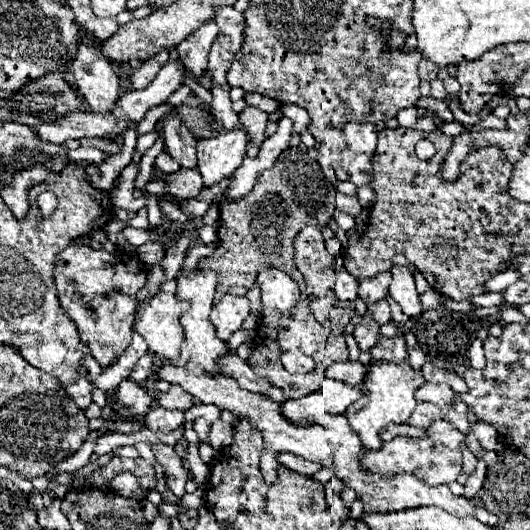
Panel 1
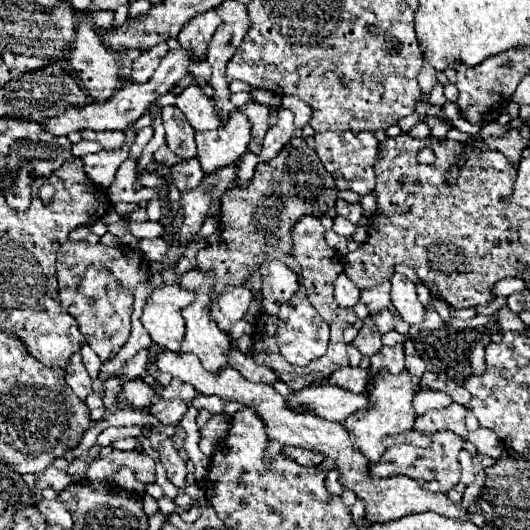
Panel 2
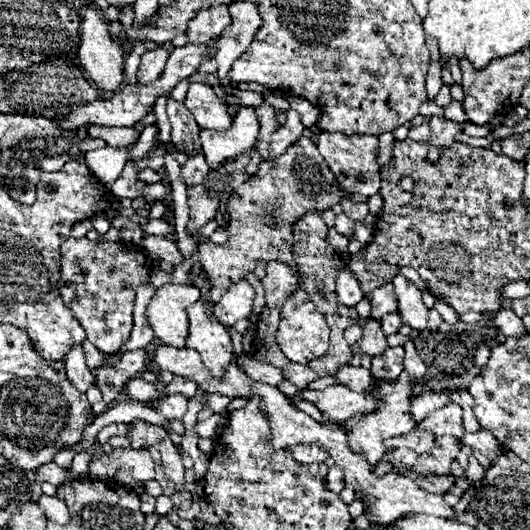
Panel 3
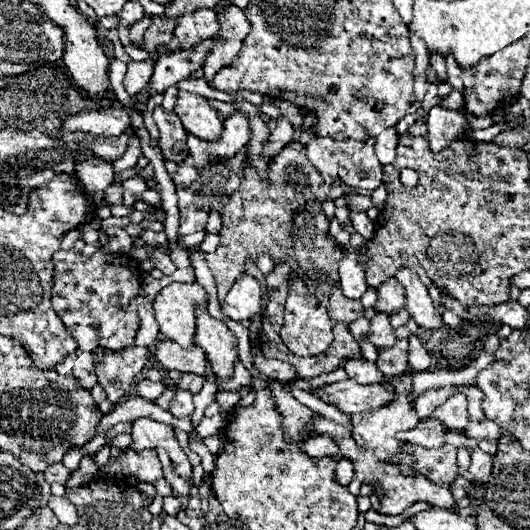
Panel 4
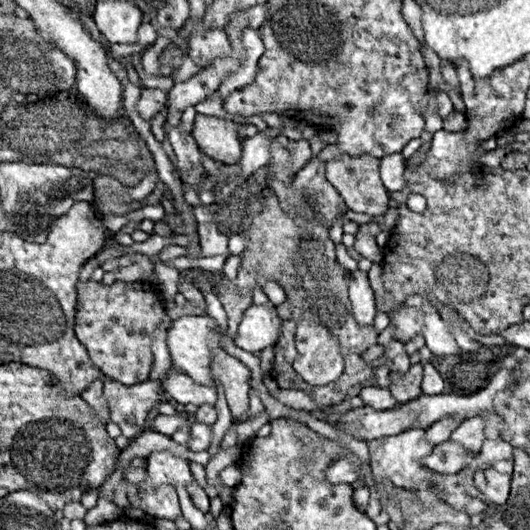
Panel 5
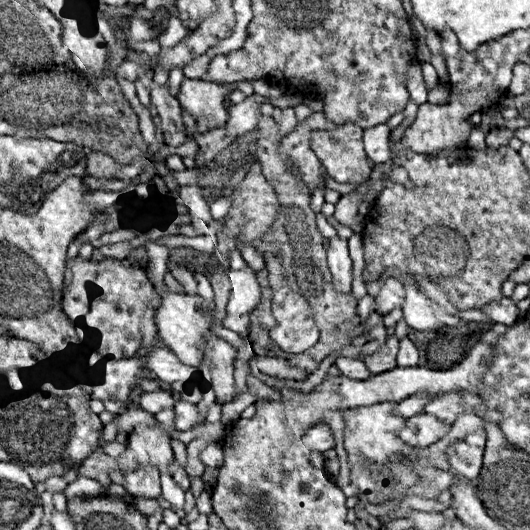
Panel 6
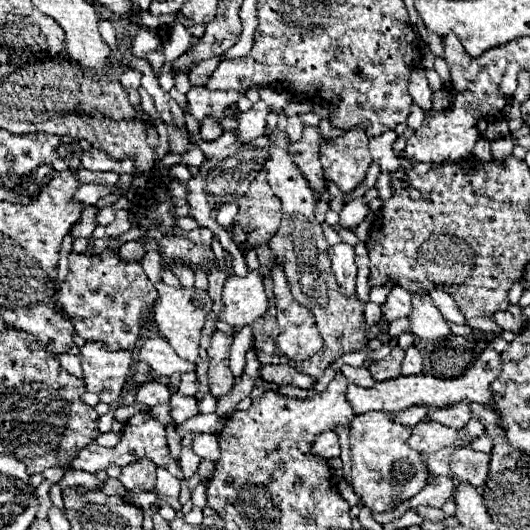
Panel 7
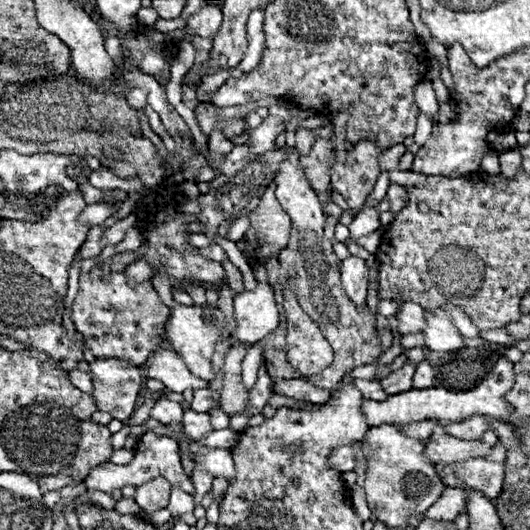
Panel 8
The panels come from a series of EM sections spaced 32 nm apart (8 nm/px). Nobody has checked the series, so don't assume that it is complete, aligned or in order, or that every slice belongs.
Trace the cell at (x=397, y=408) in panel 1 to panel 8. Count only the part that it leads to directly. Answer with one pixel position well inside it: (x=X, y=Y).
(x=401, y=486)

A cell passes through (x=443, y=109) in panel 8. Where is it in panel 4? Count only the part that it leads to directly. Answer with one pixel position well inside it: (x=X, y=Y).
(x=455, y=101)

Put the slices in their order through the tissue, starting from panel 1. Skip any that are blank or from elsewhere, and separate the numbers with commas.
1, 2, 3, 4, 5, 6, 7, 8

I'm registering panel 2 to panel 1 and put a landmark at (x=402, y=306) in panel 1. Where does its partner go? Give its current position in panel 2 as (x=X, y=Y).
(x=402, y=314)

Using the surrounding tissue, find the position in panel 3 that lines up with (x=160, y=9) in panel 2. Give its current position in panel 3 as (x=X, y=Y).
(x=168, y=6)

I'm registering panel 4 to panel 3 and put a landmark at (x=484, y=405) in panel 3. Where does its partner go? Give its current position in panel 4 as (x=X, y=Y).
(x=490, y=397)

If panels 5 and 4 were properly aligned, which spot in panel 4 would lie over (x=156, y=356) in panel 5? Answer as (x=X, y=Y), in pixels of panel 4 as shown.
(x=144, y=321)

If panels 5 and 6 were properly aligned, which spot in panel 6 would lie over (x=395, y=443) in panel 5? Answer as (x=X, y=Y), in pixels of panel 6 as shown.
(x=368, y=414)

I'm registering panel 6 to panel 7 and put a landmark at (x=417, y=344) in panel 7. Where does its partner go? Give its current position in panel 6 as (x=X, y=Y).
(x=412, y=336)

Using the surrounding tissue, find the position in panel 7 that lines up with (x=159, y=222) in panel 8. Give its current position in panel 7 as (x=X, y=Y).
(x=150, y=205)

